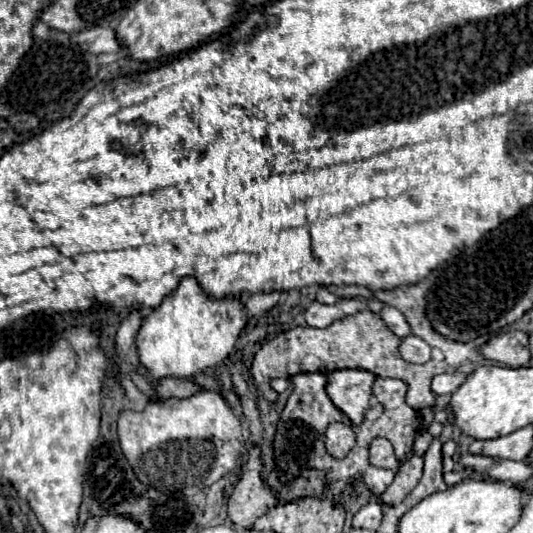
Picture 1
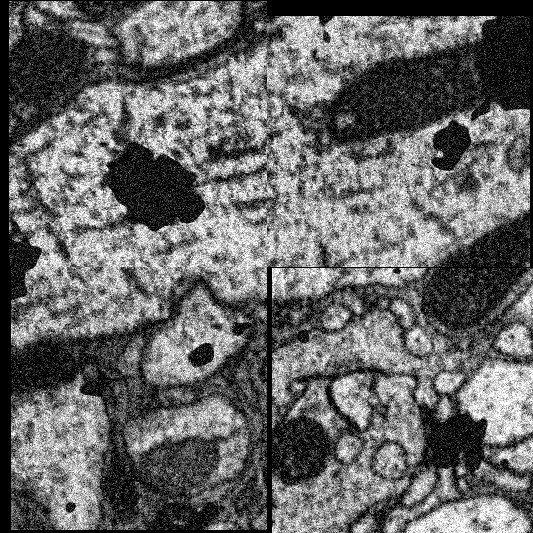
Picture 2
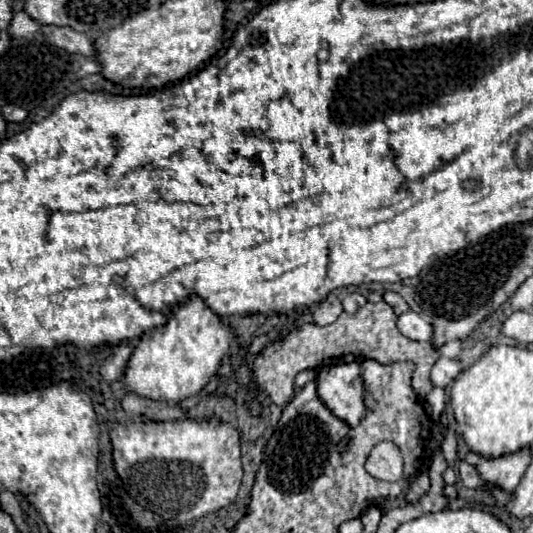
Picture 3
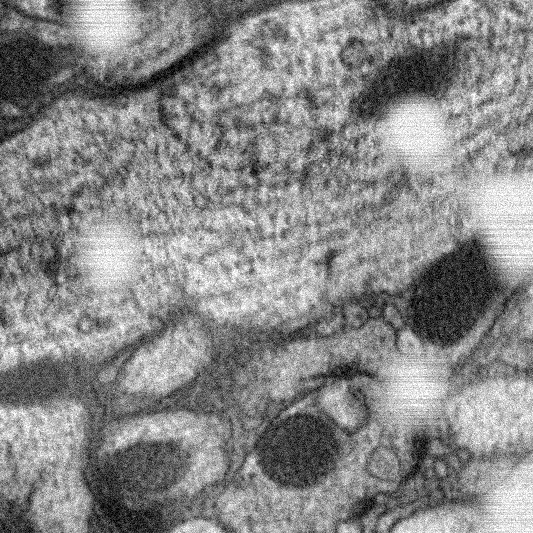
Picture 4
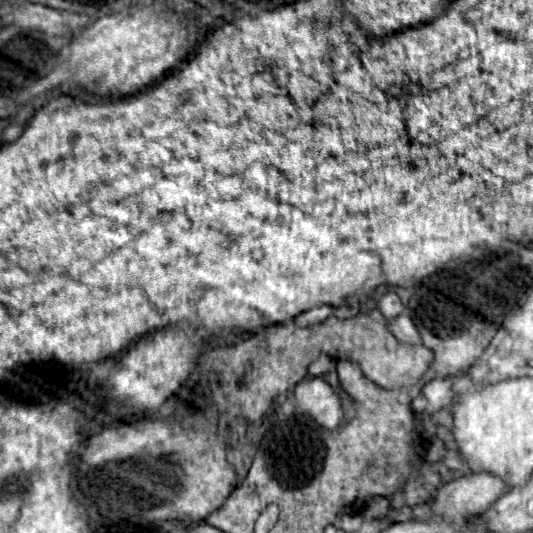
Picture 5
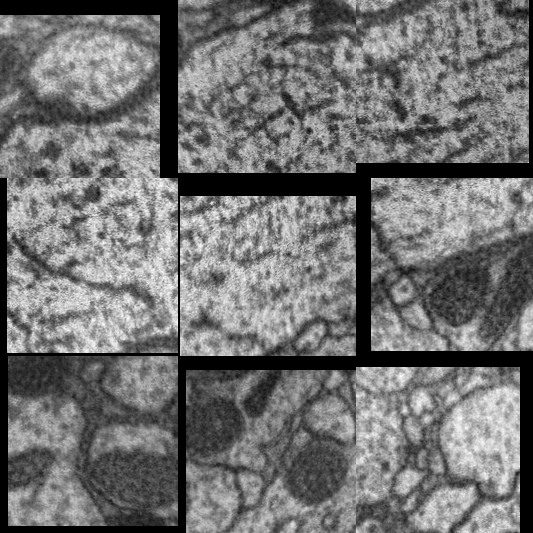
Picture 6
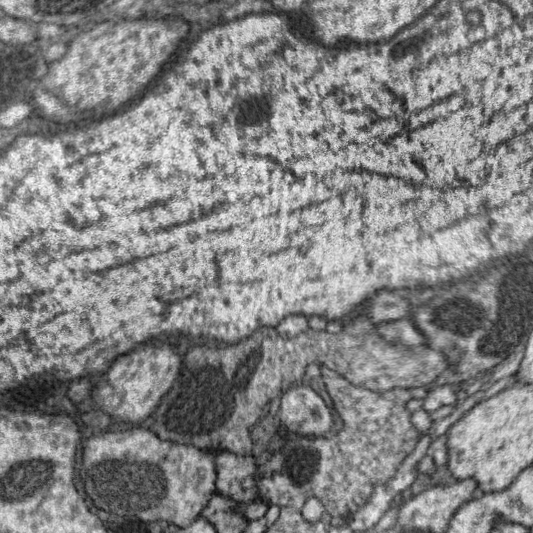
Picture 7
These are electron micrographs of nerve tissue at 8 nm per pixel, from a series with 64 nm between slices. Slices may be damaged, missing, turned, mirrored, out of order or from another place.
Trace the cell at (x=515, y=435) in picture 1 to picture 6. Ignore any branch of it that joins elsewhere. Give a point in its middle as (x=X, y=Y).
(x=441, y=511)

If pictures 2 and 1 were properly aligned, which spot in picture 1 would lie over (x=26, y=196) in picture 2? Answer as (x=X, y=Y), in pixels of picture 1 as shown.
(x=13, y=204)

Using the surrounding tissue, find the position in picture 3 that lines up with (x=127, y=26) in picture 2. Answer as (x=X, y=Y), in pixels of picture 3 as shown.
(x=122, y=36)

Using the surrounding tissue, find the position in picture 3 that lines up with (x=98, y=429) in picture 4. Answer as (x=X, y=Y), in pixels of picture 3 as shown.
(x=103, y=431)

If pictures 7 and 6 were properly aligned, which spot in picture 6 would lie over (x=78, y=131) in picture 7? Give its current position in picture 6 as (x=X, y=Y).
(x=60, y=132)

